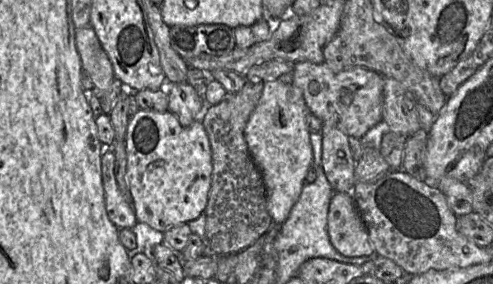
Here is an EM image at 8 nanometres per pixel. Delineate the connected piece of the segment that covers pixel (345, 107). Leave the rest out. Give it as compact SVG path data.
M324 62L294 63L292 85L302 90L307 108L318 119L327 119L327 114L338 115L338 129L353 141L364 135L382 121L384 76L364 67L353 67L333 72Z

